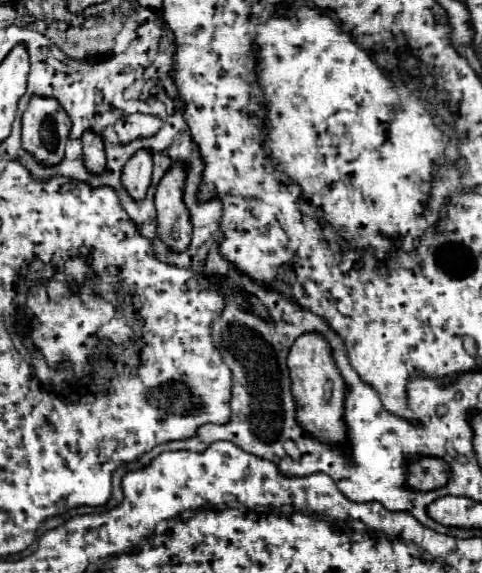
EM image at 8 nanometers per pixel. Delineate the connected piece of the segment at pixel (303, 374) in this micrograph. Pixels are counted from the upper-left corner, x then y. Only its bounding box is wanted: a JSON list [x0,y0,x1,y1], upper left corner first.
[287,332,345,442]

